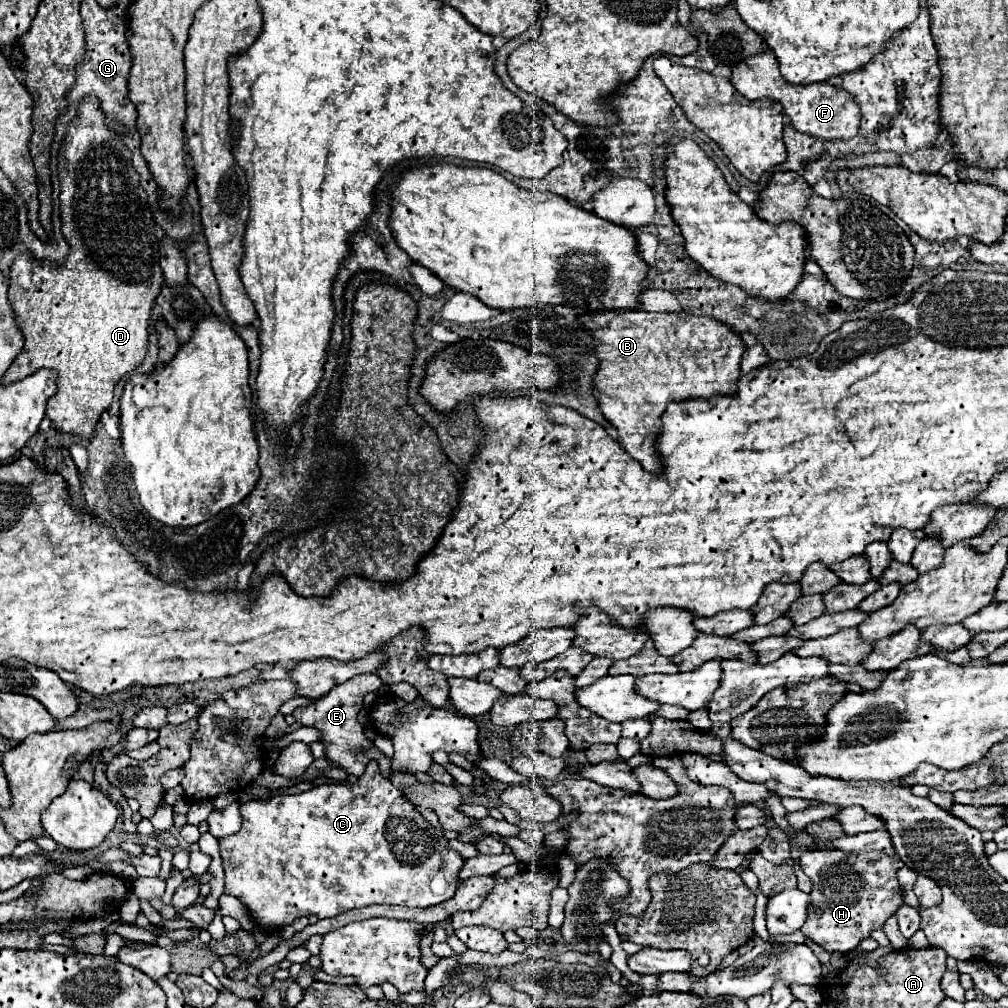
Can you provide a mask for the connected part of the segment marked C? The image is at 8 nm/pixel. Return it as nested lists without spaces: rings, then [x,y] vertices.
[[[376,760],[366,764],[364,774],[354,784],[330,782],[298,794],[254,800],[242,804],[242,818],[240,832],[218,840],[226,874],[226,894],[240,898],[262,928],[286,926],[310,914],[334,918],[346,910],[370,904],[428,908],[456,894],[460,870],[466,862],[448,846],[442,828],[432,828],[410,800],[404,798],[402,790],[382,776]]]

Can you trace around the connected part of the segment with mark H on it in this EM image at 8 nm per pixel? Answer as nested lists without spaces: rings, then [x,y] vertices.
[[[798,850],[798,852],[800,852],[798,862],[802,864],[802,870],[808,876],[812,876],[810,896],[814,896],[814,912],[810,912],[810,920],[806,920],[801,931],[806,938],[812,938],[812,942],[822,944],[824,950],[830,952],[854,950],[862,938],[870,936],[872,930],[882,928],[884,922],[902,904],[902,890],[898,886],[896,872],[904,864],[902,860],[898,860],[898,856],[890,856],[884,852],[860,852],[860,854],[822,852],[822,850],[812,852]]]

